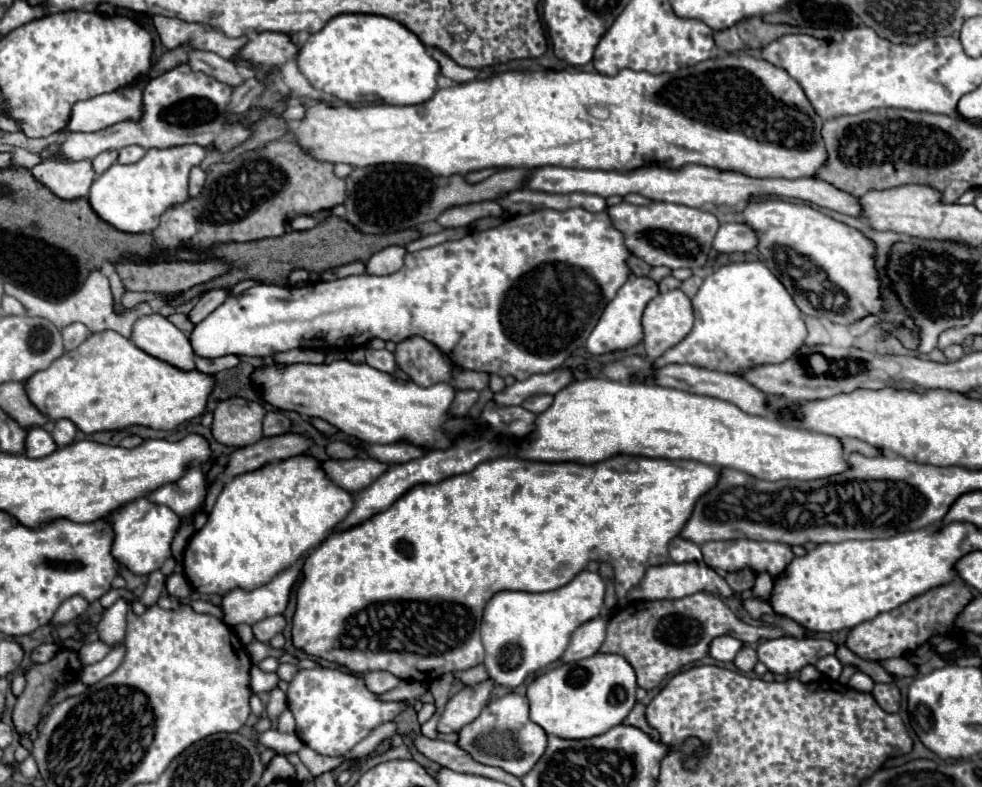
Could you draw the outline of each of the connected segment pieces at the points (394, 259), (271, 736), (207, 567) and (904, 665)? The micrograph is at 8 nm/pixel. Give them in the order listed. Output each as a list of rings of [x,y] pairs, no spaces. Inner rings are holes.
[[[388,246],[388,248],[376,252],[376,254],[368,260],[366,272],[368,272],[368,274],[374,274],[374,276],[392,274],[392,272],[396,272],[396,270],[402,268],[404,256],[406,256],[406,248],[402,248],[402,246]]]
[[[266,730],[258,736],[258,742],[266,748],[276,750],[278,754],[296,754],[302,748],[302,742],[298,740],[296,734],[282,734],[278,730]]]
[[[294,456],[276,464],[266,464],[264,468],[258,468],[254,472],[240,474],[224,486],[206,524],[196,534],[192,534],[184,550],[184,574],[188,578],[188,584],[200,594],[218,596],[224,596],[236,588],[260,588],[282,570],[296,564],[296,560],[306,552],[320,546],[320,542],[332,532],[332,528],[348,516],[352,506],[352,494],[336,488],[336,484],[332,484],[322,472],[320,462],[308,456]]]
[[[892,658],[892,660],[880,660],[880,664],[894,676],[894,678],[902,678],[902,676],[918,676],[918,670],[914,664],[910,664],[906,658]]]

